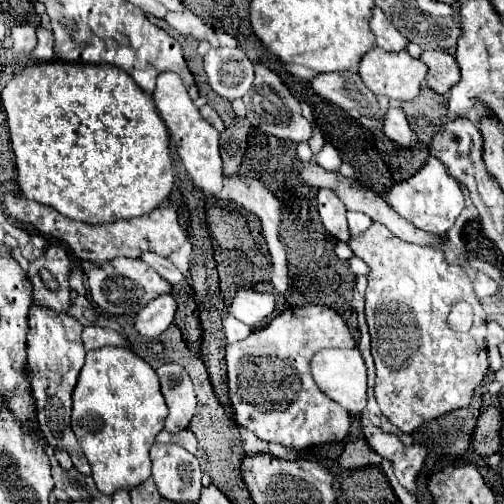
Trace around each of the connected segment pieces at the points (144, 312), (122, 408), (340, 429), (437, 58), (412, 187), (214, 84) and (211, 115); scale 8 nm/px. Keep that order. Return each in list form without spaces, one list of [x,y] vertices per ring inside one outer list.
[[[163,294],[159,298],[155,298],[153,302],[149,302],[145,308],[139,310],[137,320],[135,320],[135,330],[153,340],[159,334],[163,334],[169,324],[173,322],[173,314],[175,314],[175,298],[173,294]]]
[[[103,348],[87,352],[85,366],[73,392],[71,428],[93,468],[101,494],[131,490],[151,476],[149,450],[163,430],[167,406],[153,366],[129,348]]]
[[[303,306],[291,308],[279,314],[269,326],[251,332],[245,340],[227,346],[227,378],[229,378],[229,398],[235,410],[237,424],[255,432],[265,442],[279,442],[283,446],[293,446],[305,450],[311,444],[339,442],[349,430],[349,412],[333,402],[311,376],[311,358],[323,348],[357,348],[347,324],[341,316],[323,306]]]
[[[427,50],[421,54],[421,60],[429,66],[427,86],[437,94],[449,94],[449,90],[459,82],[459,66],[449,52]]]
[[[429,158],[427,164],[413,174],[409,180],[397,182],[393,184],[387,192],[385,192],[385,202],[405,220],[409,220],[413,226],[443,236],[447,234],[447,230],[453,226],[453,222],[457,220],[457,216],[463,210],[463,192],[457,180],[453,180],[445,166],[441,162],[437,162],[437,158]]]
[[[211,48],[205,54],[205,72],[211,88],[227,100],[249,92],[255,78],[253,64],[241,48]]]
[[[205,104],[205,106],[201,108],[201,114],[203,114],[203,118],[205,118],[209,124],[213,124],[219,132],[225,128],[225,126],[223,126],[223,120],[217,116],[217,112],[215,112],[209,104]]]

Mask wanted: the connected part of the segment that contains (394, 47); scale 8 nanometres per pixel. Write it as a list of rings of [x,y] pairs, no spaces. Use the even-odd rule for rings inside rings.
[[[381,8],[373,10],[373,18],[371,18],[371,30],[377,38],[377,46],[387,50],[387,52],[401,52],[407,50],[407,40],[405,36],[385,18],[385,14],[381,12]]]

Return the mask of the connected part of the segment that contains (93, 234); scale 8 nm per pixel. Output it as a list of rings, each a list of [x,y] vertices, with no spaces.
[[[5,196],[3,204],[5,204],[7,214],[13,220],[35,226],[45,238],[57,238],[57,240],[65,242],[73,250],[75,256],[79,256],[81,260],[87,260],[91,264],[105,264],[105,262],[111,262],[111,258],[119,258],[119,256],[139,258],[141,252],[145,252],[145,250],[151,250],[159,256],[169,256],[171,252],[179,250],[181,244],[185,242],[185,234],[177,222],[177,212],[169,200],[165,200],[161,206],[157,206],[155,210],[151,210],[145,216],[131,218],[131,220],[117,220],[113,224],[101,224],[101,226],[91,226],[91,224],[63,218],[49,206],[31,202],[21,196]]]

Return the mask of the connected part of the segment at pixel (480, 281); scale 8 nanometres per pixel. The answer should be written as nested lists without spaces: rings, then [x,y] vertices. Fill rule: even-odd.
[[[477,272],[475,280],[473,280],[473,288],[475,288],[475,294],[479,298],[489,298],[489,296],[493,296],[497,292],[499,284],[493,278],[489,278],[485,272]]]

